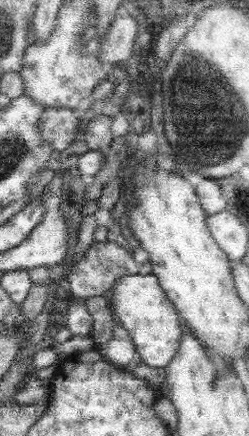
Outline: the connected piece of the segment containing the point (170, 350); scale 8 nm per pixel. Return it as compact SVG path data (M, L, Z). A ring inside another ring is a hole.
M155 274L128 275L113 289L113 311L138 347L141 360L152 370L167 368L182 349L184 330L180 312Z

